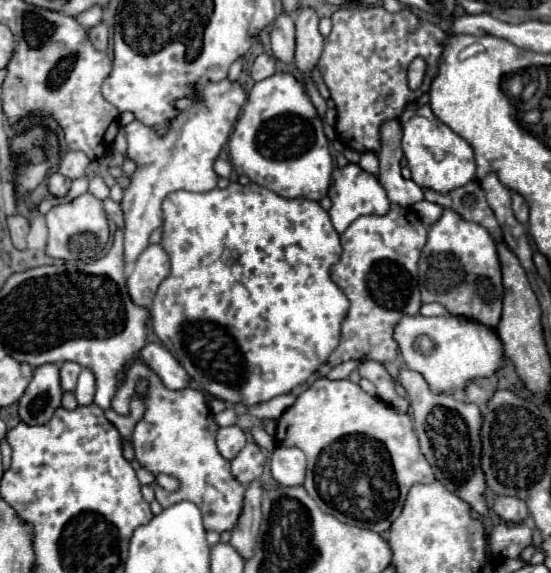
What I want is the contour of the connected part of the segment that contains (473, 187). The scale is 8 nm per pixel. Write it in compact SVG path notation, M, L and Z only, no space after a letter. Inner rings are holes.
M477 180L469 182L463 188L449 192L449 194L439 194L435 190L423 190L423 196L427 202L437 202L439 206L461 214L461 218L465 218L467 222L477 222L477 224L485 226L495 242L503 242L499 222L497 222L493 210L489 208L489 204L485 200L485 192L481 190Z

